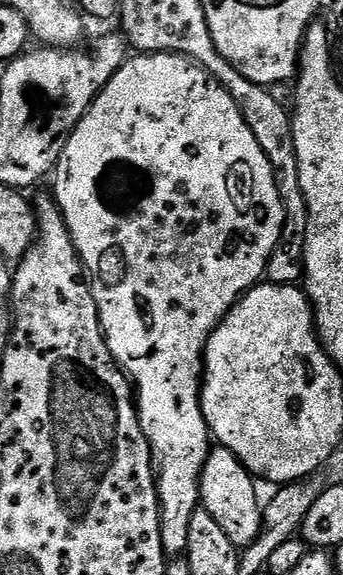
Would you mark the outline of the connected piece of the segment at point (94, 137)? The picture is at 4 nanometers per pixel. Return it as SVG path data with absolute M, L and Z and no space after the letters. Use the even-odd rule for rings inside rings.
M139 53L123 62L122 67L109 79L109 83L101 90L90 109L78 118L76 127L67 137L65 151L55 166L55 201L67 229L71 232L71 242L75 244L75 252L83 262L90 278L91 294L97 303L99 322L103 328L103 337L116 365L127 374L132 386L133 396L137 402L139 422L147 442L151 445L154 464L157 466L157 484L159 486L159 526L161 527L161 543L164 554L175 559L186 554L189 533L189 519L195 510L200 508L199 480L207 462L207 456L213 448L211 430L201 407L201 378L203 375L203 351L211 332L219 326L223 316L235 306L236 301L264 280L269 255L279 242L283 230L283 204L277 191L277 183L273 179L273 171L269 167L269 159L265 159L265 151L257 147L257 139L253 139L253 131L249 131L249 123L239 110L239 104L229 95L224 85L219 84L198 61L184 57L181 53ZM119 197L147 197L147 201L122 201Z

